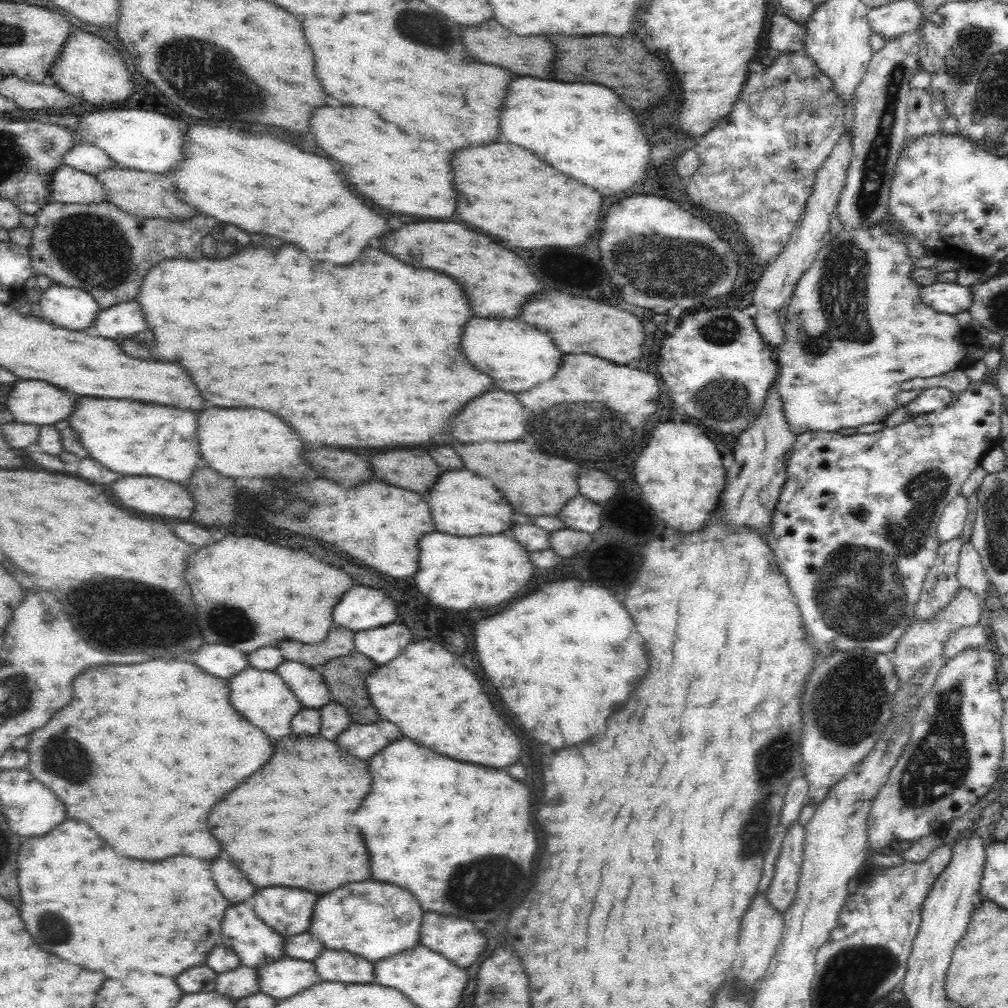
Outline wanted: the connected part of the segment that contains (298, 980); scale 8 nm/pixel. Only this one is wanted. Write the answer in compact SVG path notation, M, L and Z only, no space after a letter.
M282 956L266 966L258 965L253 968L258 978L260 992L272 998L290 998L300 990L320 982L320 977L311 962L296 960Z

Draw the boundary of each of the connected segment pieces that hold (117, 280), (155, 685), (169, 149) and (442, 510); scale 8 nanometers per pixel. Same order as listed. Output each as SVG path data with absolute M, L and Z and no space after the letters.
M106 201L84 204L48 202L36 212L35 217L36 225L31 228L31 239L27 247L34 274L43 274L54 283L86 291L92 295L100 309L134 301L143 276L153 264L178 256L200 258L202 240L216 226L216 220L204 214L178 220L134 217Z
M150 660L142 664L107 664L92 665L83 668L76 678L72 680L72 696L66 706L58 709L58 712L43 724L39 729L33 730L29 736L29 742L25 748L28 753L27 770L38 782L41 782L54 796L60 798L60 802L66 808L66 816L74 820L84 820L92 826L92 830L110 844L116 854L124 854L138 860L160 860L170 856L196 856L202 860L216 858L220 852L220 844L216 838L208 834L206 828L206 816L208 810L232 788L240 786L248 774L256 772L268 758L272 756L272 740L268 735L251 722L248 722L243 715L232 710L228 704L228 682L206 674L194 664L186 662L164 662L164 660Z
M100 108L76 116L77 126L70 130L76 145L92 145L117 166L158 174L172 174L180 162L182 126L158 112L140 108Z
M452 470L438 474L430 492L423 494L431 514L433 530L455 537L472 537L472 534L496 534L508 528L512 520L512 510L500 492L492 488L492 482L480 478L468 470Z

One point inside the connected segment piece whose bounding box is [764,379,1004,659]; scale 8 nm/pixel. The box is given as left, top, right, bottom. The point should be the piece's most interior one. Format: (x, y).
(855, 528)

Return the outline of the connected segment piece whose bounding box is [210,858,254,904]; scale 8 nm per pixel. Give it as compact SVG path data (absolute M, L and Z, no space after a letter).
M222 858L212 860L210 872L212 872L212 878L216 882L218 892L224 898L228 898L230 902L234 902L234 904L242 902L254 894L254 886L228 860L222 860Z

